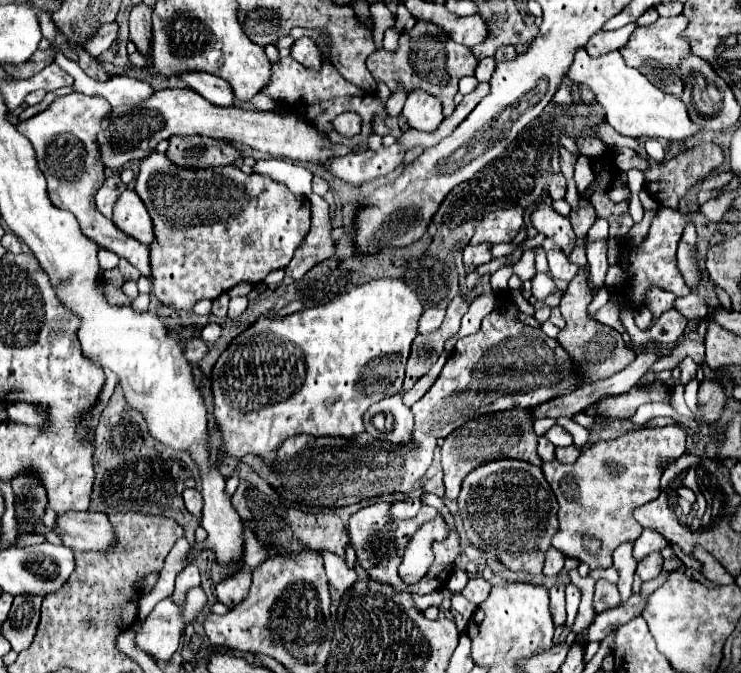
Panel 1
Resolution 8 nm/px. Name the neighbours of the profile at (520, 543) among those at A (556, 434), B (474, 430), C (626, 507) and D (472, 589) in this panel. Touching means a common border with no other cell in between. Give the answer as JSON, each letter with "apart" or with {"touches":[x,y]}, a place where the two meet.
{"A":"apart","B":{"touches":[494,460]},"C":{"touches":[556,501]},"D":"apart"}

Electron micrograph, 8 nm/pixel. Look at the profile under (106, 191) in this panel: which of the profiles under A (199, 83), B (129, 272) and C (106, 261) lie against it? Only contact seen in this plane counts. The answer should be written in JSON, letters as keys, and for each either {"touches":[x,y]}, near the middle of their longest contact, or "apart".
{"A":"apart","B":"apart","C":"apart"}

